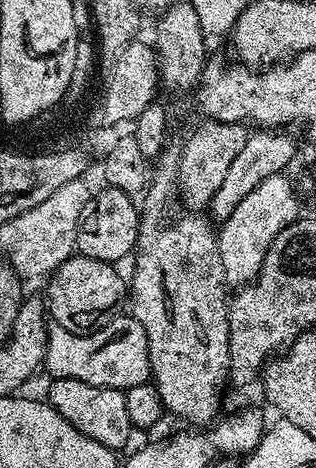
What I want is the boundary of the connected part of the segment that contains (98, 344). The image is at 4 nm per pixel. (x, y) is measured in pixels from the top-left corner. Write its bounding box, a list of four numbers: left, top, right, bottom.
[43,316,152,392]

